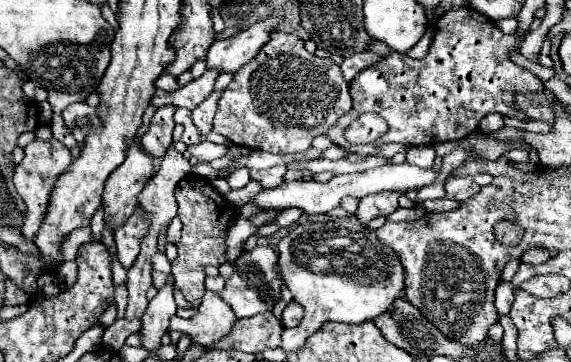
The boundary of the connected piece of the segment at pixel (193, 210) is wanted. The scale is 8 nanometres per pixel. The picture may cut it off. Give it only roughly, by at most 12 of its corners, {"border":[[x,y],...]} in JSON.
{"border":[[194,174],[176,188],[182,240],[172,262],[192,308],[204,268],[226,260],[238,212]]}

